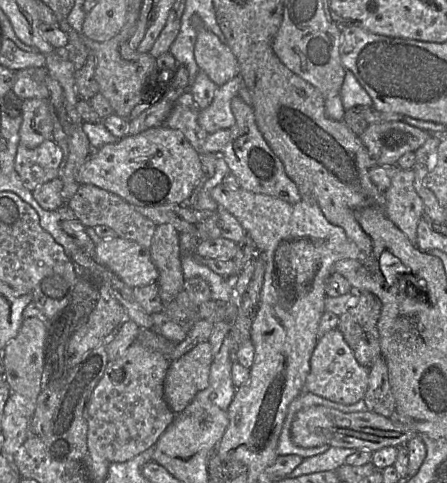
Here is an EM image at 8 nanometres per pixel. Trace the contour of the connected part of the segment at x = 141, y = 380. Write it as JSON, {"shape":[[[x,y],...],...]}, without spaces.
{"shape":[[[134,342],[125,353],[109,361],[105,373],[95,387],[88,408],[88,454],[98,461],[126,462],[155,445],[175,418],[175,413],[164,399],[163,383],[171,361]]]}

